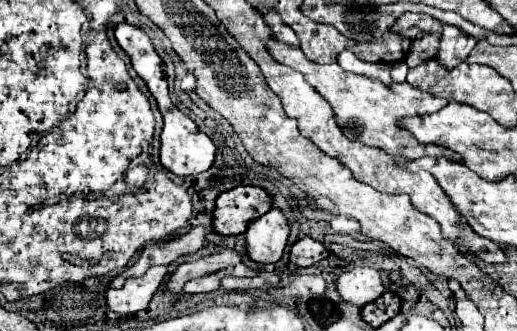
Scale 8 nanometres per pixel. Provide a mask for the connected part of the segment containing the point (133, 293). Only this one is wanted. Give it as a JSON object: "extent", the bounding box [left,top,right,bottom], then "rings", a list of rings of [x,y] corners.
{"extent":[106,265,168,315],"rings":[[[156,265],[150,267],[144,273],[144,277],[128,279],[122,289],[108,289],[106,291],[108,307],[120,315],[134,315],[146,309],[150,299],[158,291],[162,279],[166,277],[166,273],[168,273],[166,265]]]}

